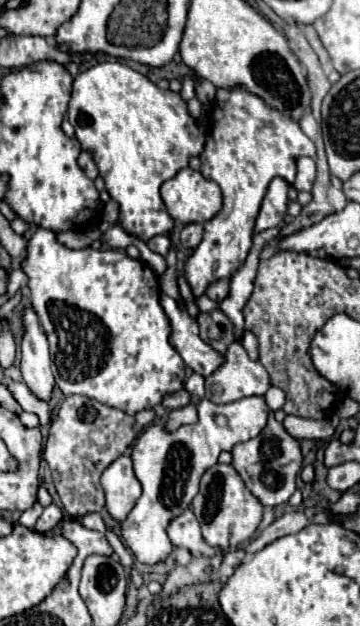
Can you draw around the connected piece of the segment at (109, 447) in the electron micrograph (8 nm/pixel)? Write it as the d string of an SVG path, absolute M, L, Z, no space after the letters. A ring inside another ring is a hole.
M71 395L63 401L57 417L49 425L43 459L53 473L53 481L57 485L61 499L67 499L67 513L71 517L101 513L105 509L105 493L101 489L99 475L111 461L123 455L123 451L137 439L143 427L147 427L153 421L153 417L155 415L151 409L139 411L135 417L129 417L119 409L103 407L101 403L81 395ZM85 407L95 409L97 417L93 419L93 423L85 423L79 417L79 411Z

